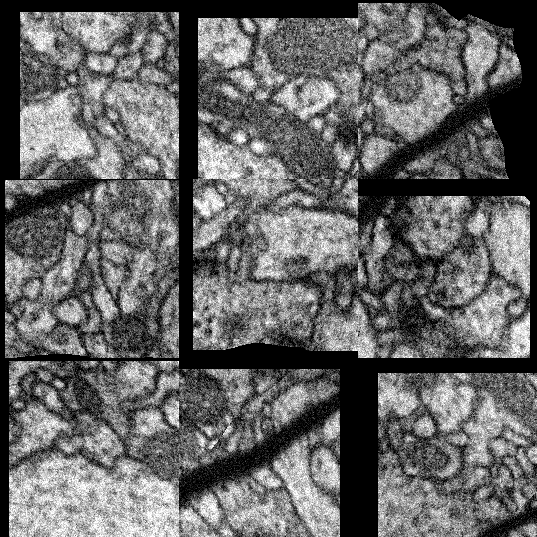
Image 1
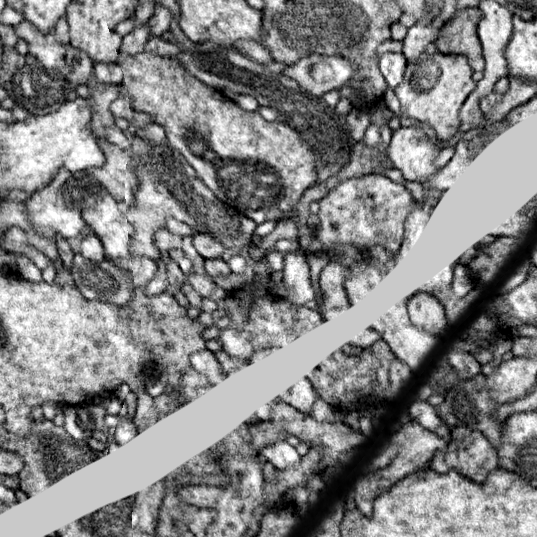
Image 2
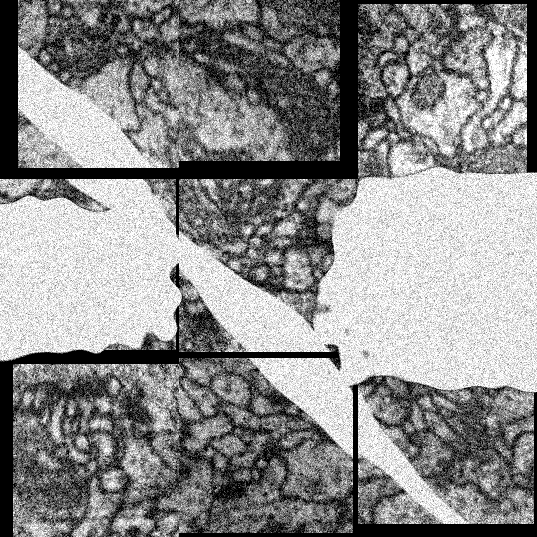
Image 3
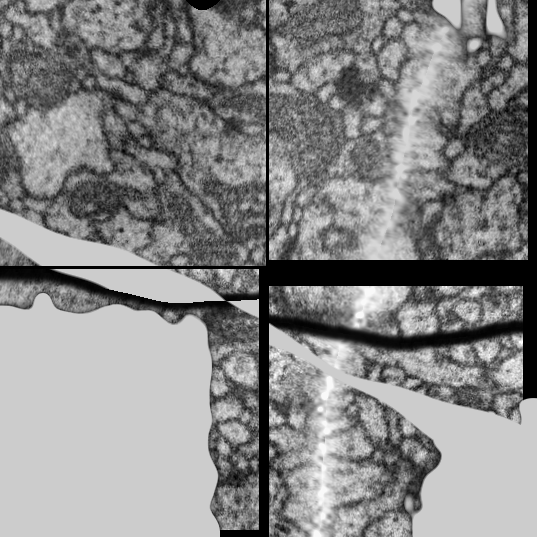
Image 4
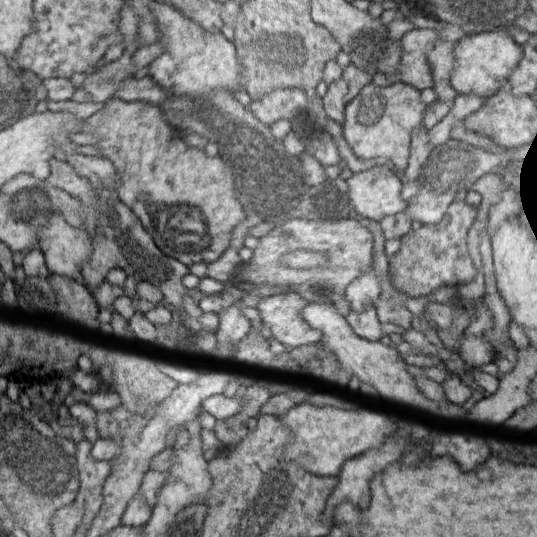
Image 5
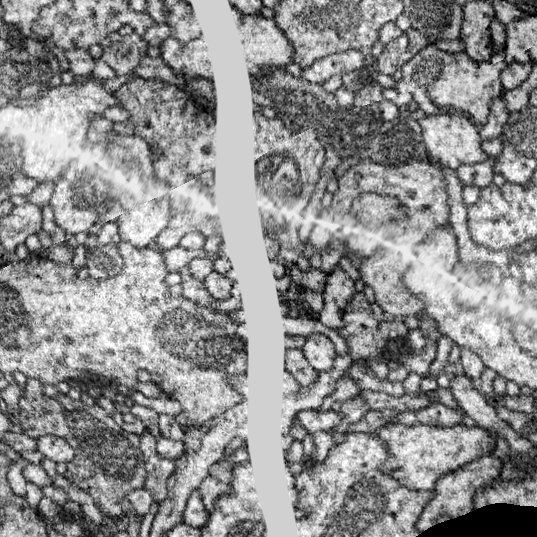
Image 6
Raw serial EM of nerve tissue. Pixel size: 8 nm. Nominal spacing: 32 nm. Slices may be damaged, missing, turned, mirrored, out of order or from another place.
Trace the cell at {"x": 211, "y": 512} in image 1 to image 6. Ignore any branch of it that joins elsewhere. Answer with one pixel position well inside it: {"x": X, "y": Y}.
{"x": 320, "y": 351}

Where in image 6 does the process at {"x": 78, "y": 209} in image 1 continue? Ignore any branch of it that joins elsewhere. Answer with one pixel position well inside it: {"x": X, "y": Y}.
{"x": 167, "y": 449}

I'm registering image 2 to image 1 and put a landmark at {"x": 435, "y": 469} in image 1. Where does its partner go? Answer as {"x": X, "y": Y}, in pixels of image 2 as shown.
{"x": 110, "y": 295}

